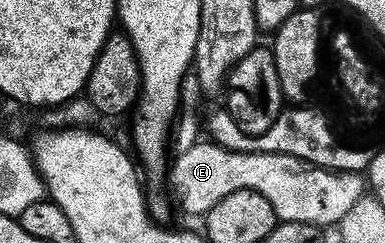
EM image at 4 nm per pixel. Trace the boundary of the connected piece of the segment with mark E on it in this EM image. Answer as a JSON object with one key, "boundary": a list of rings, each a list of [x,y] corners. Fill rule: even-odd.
{"boundary":[[[213,142],[206,144],[191,143],[181,149],[182,153],[178,157],[173,157],[172,163],[168,168],[168,181],[170,188],[174,191],[174,200],[186,212],[201,217],[220,198],[226,198],[241,188],[256,190],[256,194],[264,194],[268,202],[272,202],[272,210],[282,222],[304,222],[305,224],[317,224],[319,226],[336,226],[352,210],[358,199],[364,194],[364,180],[354,172],[330,172],[329,167],[316,168],[307,166],[294,156],[288,154],[268,154],[267,152],[237,152],[221,148]]]}

